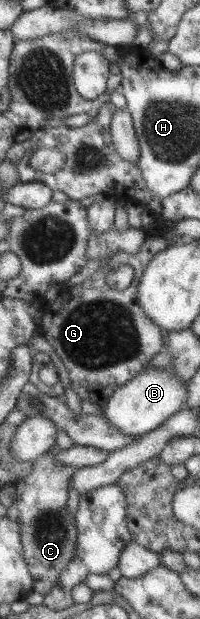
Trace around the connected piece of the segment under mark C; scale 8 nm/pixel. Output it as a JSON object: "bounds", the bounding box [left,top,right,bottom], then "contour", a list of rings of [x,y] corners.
{"bounds":[16,445,77,596],"contour":[[[55,445],[45,454],[41,454],[33,462],[33,470],[21,482],[16,483],[16,503],[19,509],[18,522],[21,524],[21,542],[24,549],[24,558],[29,568],[29,573],[33,578],[33,590],[44,596],[55,587],[60,580],[62,573],[67,570],[70,563],[73,562],[77,553],[77,523],[76,515],[71,515],[67,509],[67,498],[71,490],[69,484],[71,476],[77,470],[73,466],[59,466],[55,460],[55,453],[61,450]]]}

